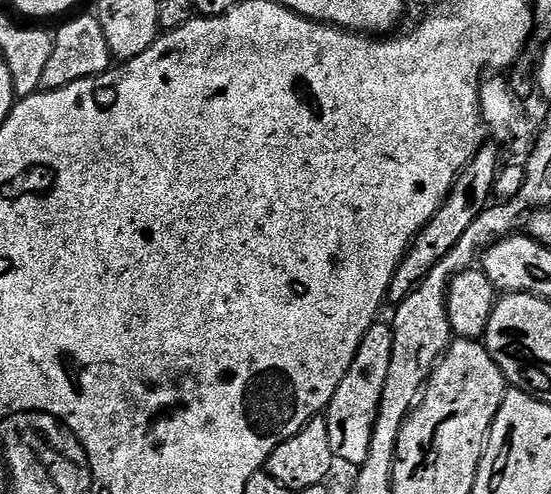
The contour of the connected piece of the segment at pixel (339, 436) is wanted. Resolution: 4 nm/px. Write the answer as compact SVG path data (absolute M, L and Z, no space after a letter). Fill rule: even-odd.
M377 321L366 337L362 337L358 353L346 377L342 377L342 385L338 385L326 408L332 458L349 463L352 469L360 468L370 454L370 437L374 437L374 421L378 417L378 405L386 385L386 373L390 373L390 353L394 353L392 328L387 322Z

